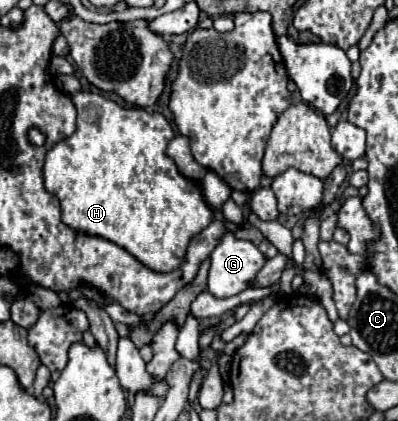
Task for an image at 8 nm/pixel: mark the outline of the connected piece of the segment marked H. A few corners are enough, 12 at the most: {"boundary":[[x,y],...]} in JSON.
{"boundary":[[79,91],[61,221],[175,271],[213,221],[161,113]]}

